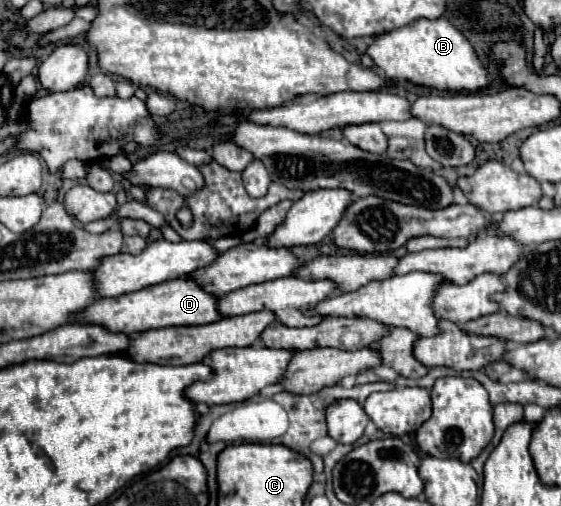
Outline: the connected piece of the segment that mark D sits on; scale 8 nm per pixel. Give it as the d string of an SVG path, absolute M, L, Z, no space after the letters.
M174 279L154 287L146 287L142 291L126 293L120 297L102 297L82 319L98 319L98 323L110 323L114 331L148 331L158 327L172 327L172 325L202 325L214 323L224 319L218 311L218 297L208 293L200 283L192 279Z

